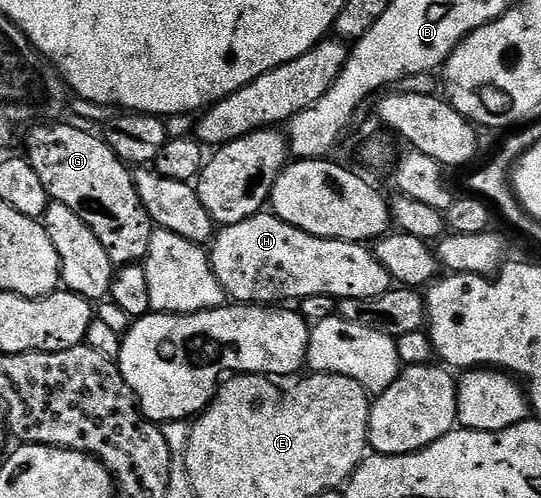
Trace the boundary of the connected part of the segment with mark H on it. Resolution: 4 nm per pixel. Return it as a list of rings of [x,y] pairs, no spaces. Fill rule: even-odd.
[[[267,210],[245,218],[245,222],[220,227],[210,241],[209,255],[217,282],[237,304],[275,306],[313,294],[325,294],[337,301],[377,298],[393,287],[389,270],[377,262],[366,243],[314,236],[289,226]]]

